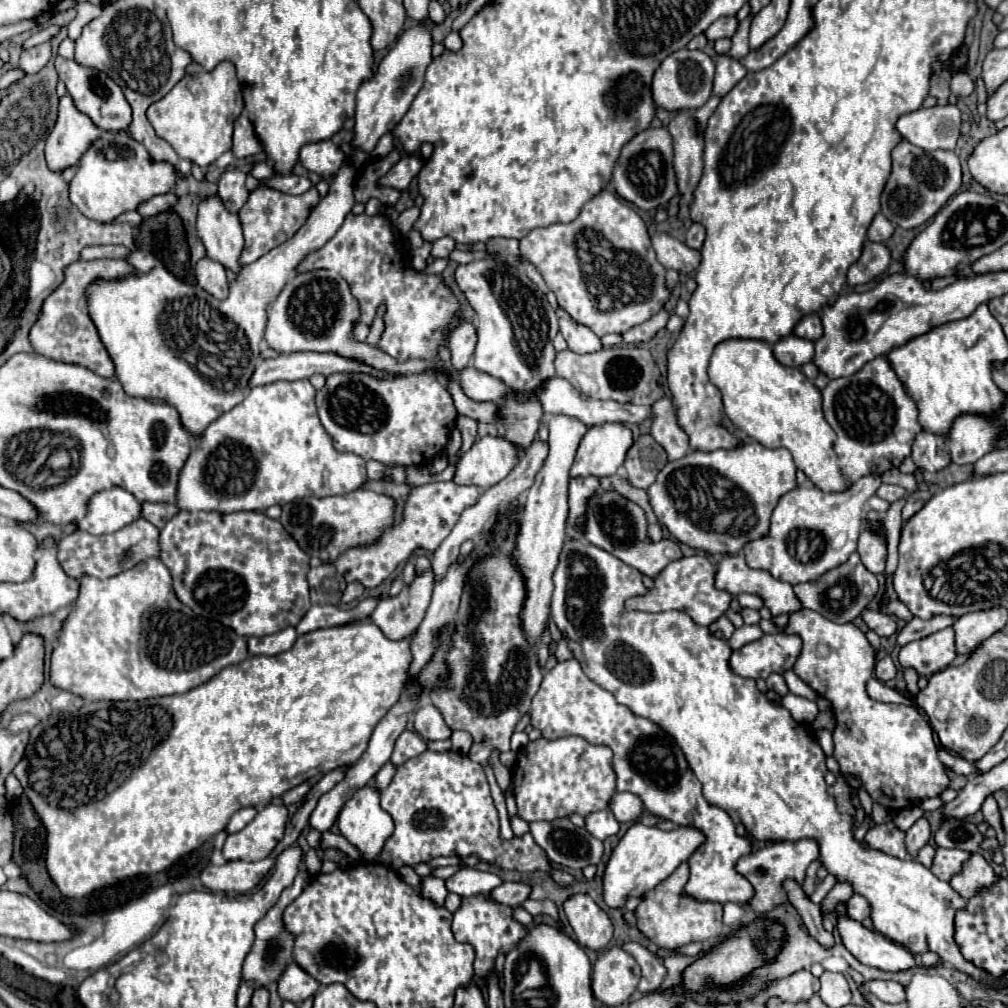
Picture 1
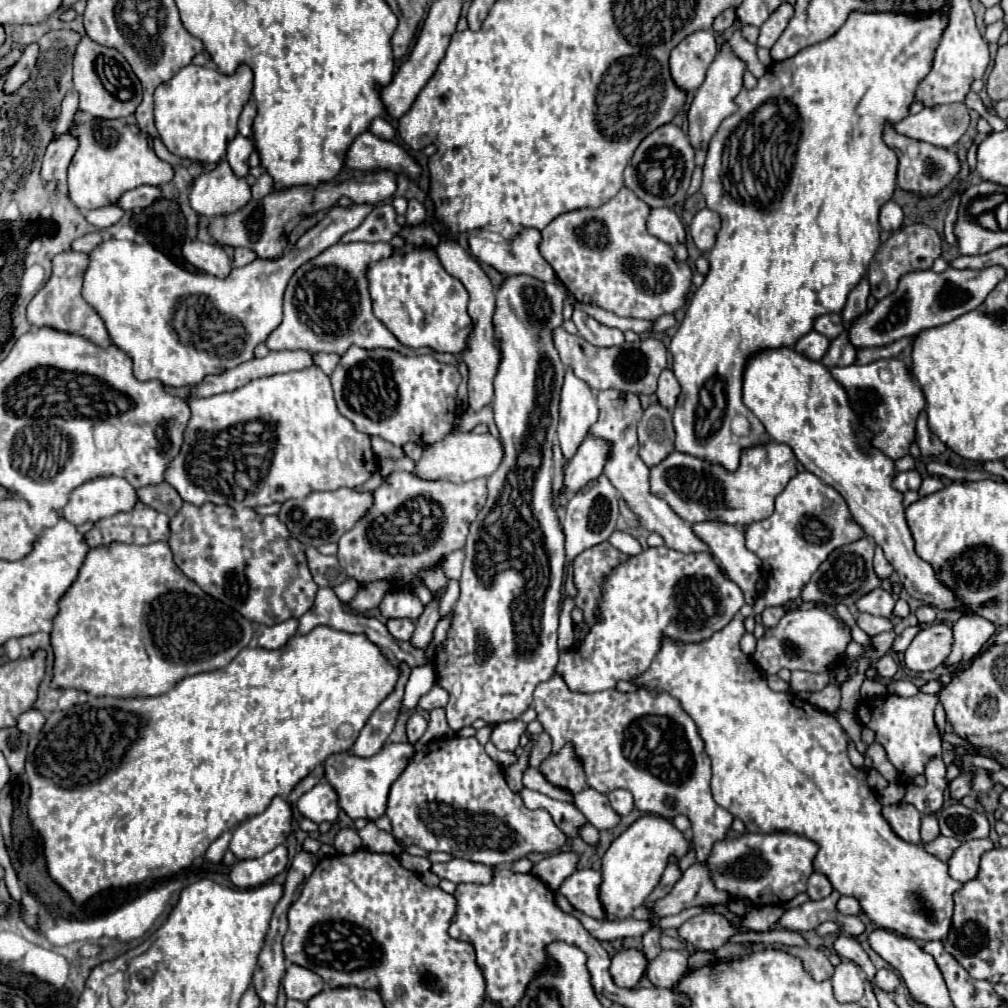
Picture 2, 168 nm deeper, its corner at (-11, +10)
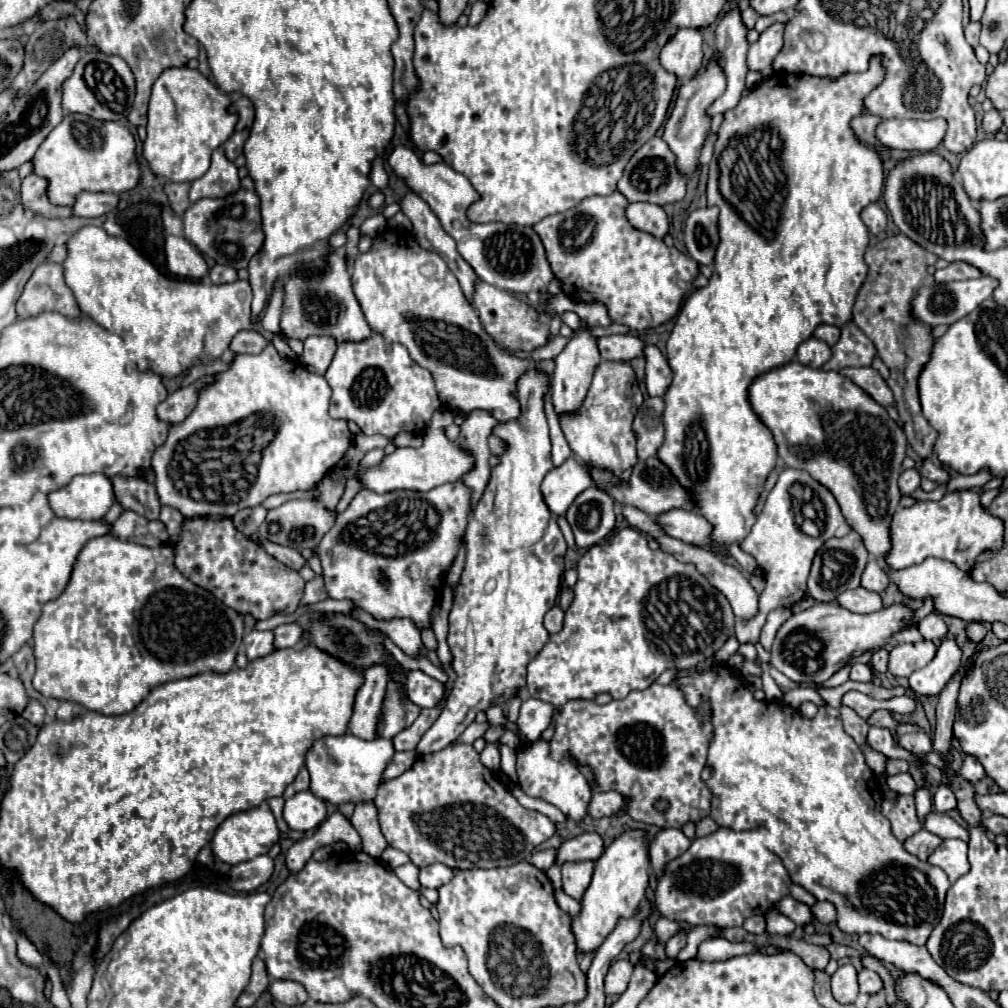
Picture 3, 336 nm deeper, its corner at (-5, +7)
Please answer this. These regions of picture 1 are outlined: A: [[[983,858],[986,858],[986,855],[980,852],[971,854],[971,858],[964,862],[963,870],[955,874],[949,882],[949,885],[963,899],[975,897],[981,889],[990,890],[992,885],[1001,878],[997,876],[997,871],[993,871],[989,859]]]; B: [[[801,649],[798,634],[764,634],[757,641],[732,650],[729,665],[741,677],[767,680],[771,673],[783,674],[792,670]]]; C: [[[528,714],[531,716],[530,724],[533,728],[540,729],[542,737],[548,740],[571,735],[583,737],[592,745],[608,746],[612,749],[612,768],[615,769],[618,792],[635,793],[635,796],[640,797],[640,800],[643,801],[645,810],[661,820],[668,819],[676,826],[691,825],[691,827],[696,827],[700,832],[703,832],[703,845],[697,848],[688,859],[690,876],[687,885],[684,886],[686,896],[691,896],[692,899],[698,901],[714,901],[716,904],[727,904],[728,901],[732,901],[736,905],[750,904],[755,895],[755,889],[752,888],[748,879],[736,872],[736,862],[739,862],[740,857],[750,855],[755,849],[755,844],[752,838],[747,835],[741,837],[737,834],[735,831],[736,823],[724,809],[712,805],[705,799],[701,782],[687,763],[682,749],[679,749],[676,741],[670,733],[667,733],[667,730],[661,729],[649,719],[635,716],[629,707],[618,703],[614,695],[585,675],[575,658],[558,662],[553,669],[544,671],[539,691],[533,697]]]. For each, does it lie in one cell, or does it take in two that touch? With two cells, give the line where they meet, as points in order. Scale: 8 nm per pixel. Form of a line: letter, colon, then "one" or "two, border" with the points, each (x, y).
A: one
B: one
C: one

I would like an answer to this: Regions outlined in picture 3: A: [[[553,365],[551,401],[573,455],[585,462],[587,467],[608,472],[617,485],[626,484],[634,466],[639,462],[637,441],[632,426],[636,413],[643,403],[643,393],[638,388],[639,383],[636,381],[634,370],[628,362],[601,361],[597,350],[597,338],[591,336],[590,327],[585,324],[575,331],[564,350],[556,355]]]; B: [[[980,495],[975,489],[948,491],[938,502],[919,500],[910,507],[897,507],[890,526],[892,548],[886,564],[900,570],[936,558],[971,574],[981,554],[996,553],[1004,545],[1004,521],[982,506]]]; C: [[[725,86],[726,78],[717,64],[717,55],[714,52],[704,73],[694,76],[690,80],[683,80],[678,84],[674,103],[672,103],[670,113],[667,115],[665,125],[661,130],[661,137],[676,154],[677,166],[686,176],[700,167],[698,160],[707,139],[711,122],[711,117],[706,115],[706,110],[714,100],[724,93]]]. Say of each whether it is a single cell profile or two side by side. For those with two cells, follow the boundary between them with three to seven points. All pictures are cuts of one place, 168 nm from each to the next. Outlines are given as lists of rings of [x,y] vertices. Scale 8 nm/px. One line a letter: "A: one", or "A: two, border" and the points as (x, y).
A: two, border (601, 361), (593, 372), (587, 394), (577, 413), (575, 415), (562, 415), (559, 419)
B: one
C: one

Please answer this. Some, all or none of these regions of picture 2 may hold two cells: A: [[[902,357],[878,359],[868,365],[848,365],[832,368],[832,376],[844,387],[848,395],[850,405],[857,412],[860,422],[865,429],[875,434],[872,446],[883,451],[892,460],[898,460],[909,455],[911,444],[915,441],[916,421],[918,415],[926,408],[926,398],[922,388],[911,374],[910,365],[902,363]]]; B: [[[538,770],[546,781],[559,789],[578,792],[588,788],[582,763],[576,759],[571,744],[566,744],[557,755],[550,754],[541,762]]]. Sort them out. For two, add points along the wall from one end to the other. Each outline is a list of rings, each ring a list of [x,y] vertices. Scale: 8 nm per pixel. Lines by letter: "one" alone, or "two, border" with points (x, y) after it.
A: one
B: one

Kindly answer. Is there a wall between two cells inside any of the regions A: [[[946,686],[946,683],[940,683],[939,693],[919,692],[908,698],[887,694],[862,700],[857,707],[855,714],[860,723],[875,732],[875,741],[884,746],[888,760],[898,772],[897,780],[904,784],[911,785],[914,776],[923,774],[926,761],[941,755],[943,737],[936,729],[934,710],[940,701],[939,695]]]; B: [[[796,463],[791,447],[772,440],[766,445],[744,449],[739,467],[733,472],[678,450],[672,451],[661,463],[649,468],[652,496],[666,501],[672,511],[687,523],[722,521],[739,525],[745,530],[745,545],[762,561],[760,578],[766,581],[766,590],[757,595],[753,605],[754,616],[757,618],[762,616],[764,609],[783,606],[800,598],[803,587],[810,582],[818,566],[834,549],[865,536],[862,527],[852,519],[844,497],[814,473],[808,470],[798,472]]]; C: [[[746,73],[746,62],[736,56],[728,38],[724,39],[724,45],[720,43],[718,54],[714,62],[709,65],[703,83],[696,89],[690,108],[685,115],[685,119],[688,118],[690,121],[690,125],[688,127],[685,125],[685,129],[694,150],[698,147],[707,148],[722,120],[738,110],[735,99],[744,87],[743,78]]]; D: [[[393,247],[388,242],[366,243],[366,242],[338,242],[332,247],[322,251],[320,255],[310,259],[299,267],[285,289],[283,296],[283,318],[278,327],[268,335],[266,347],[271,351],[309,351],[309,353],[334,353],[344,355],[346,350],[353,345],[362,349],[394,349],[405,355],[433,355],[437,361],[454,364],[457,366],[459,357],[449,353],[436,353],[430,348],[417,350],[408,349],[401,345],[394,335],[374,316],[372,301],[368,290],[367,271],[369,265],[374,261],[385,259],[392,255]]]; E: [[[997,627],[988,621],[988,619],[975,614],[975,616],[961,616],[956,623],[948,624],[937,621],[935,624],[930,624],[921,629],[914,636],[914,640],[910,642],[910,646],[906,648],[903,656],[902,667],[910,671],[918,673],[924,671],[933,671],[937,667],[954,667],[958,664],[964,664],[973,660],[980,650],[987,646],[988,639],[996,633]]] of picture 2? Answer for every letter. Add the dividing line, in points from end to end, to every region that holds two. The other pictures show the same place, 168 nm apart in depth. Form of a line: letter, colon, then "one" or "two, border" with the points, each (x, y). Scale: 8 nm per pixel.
A: one
B: two, border (798, 472), (775, 497), (773, 511), (768, 516), (751, 522), (744, 529)
C: one
D: one
E: two, border (950, 625), (952, 641), (949, 652), (942, 664)

